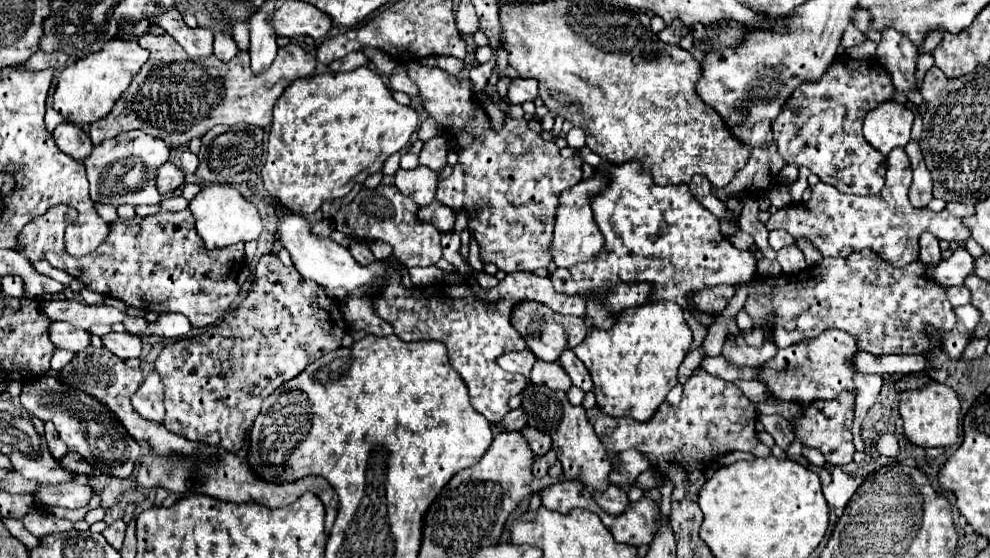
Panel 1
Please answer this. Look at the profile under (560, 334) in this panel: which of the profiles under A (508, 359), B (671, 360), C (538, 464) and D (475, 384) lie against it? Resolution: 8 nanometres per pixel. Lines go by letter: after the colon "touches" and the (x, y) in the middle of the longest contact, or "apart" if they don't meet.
A: touches (531, 352)
B: touches (581, 341)
C: apart
D: touches (543, 304)

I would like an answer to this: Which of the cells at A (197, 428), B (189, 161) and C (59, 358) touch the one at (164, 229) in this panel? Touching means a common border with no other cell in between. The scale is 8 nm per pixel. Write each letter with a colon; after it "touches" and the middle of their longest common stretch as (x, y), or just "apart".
A: touches (224, 314)
B: apart
C: apart

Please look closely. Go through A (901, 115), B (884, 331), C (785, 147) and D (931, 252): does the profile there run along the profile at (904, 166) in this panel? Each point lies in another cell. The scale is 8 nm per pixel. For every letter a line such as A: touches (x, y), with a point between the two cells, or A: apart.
A: touches (895, 147)
B: touches (877, 254)
C: touches (858, 194)
D: touches (919, 237)

